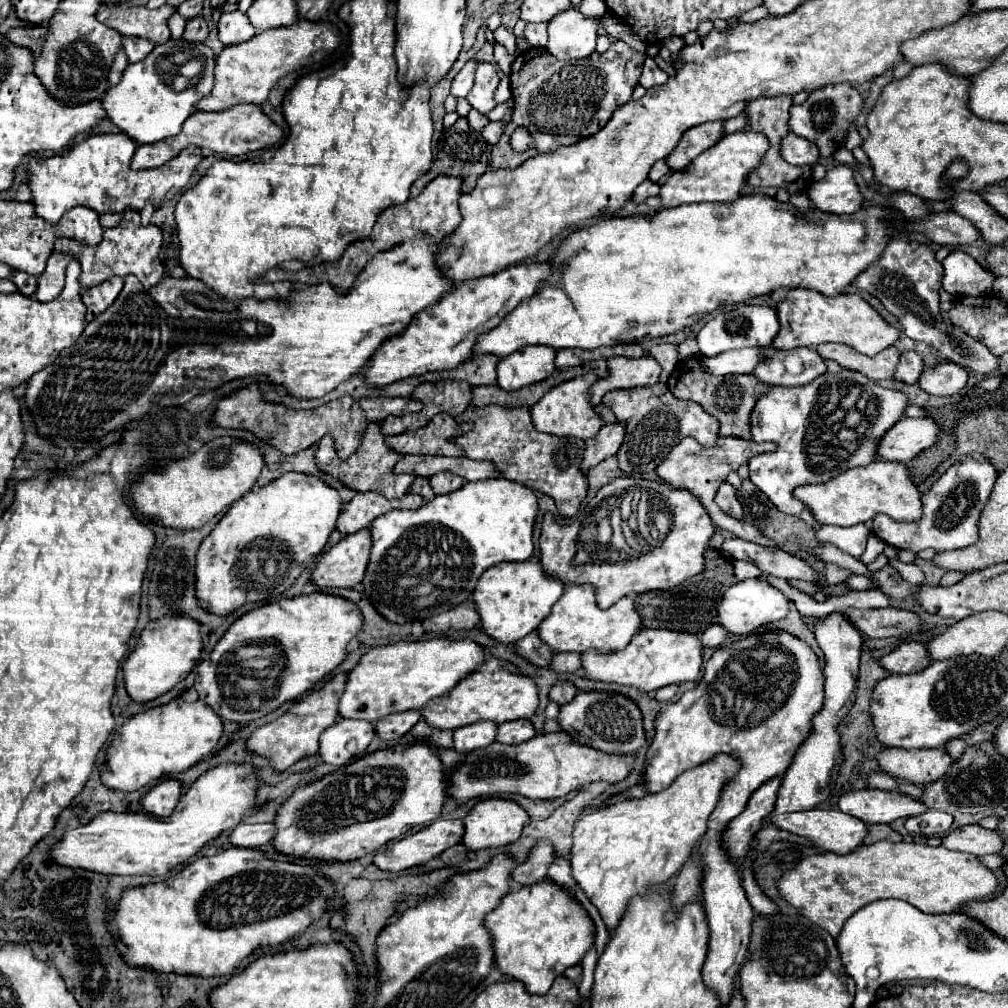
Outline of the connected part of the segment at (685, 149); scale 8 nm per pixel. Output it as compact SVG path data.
M710 121L698 127L692 127L690 131L686 131L676 147L676 151L672 151L668 155L668 165L672 171L684 169L694 157L698 157L700 153L704 153L706 149L710 149L712 145L716 145L722 137L724 137L724 121Z

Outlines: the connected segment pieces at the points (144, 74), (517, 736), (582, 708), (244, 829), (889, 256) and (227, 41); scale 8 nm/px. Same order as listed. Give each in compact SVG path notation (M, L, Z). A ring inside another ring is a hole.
M172 39L170 45L166 45L166 51L162 49L162 45L156 45L154 51L146 59L142 59L138 63L130 63L126 67L122 81L116 87L108 89L106 97L102 99L102 105L108 113L108 117L120 129L140 143L156 143L156 141L174 137L182 131L184 121L196 111L196 103L200 99L204 99L206 95L210 95L212 85L214 85L214 63L216 63L216 55L204 43L190 43L184 39L180 39L180 41ZM178 47L186 53L190 53L194 57L202 57L206 61L204 71L198 77L198 83L186 81L180 75L170 79L168 59L172 57L172 53L178 51Z
M518 719L518 721L498 725L496 741L506 743L506 745L516 745L516 743L524 743L526 739L532 739L534 735L536 735L536 729L534 729L532 721Z
M578 691L570 703L560 707L558 723L564 731L574 735L582 743L598 747L606 753L634 753L646 743L642 711L630 697L622 693Z
M240 823L230 833L230 841L236 847L262 847L274 839L274 823Z
M898 235L888 243L880 261L868 267L864 273L860 273L854 285L878 297L886 305L886 309L898 317L898 321L904 327L904 333L910 339L922 341L932 349L936 349L936 355L940 361L944 363L950 361L968 371L976 371L982 375L998 373L1000 357L992 355L992 351L984 343L970 339L970 335L966 335L962 327L954 327L948 321L948 317L940 313L938 289L942 287L942 275L944 275L944 269L936 261L934 251L930 247L912 243L908 241L906 235Z
M232 11L224 13L218 21L218 37L224 45L238 45L244 41L250 41L250 37L258 33L258 29L246 19L246 13Z

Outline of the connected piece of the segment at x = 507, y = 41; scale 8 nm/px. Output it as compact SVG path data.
M500 25L496 31L494 31L494 37L496 37L496 43L500 43L500 45L504 45L506 49L508 49L508 53L513 58L516 58L517 55L517 45L516 45L516 37L514 33L508 31L508 27L504 27L504 25Z

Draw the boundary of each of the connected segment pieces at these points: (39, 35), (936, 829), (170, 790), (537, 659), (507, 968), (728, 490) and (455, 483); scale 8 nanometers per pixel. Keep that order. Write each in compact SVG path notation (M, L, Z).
M36 25L36 27L14 27L6 33L6 37L20 47L28 47L32 53L40 55L42 53L42 41L46 39L46 27Z
M930 809L928 813L922 813L922 815L916 815L916 817L910 817L906 819L904 827L910 831L910 833L916 833L916 835L944 835L952 825L952 815L948 813L940 813L940 811L934 811Z
M166 779L152 787L150 793L142 799L144 811L158 815L158 817L168 817L174 807L178 805L178 799L182 797L182 783L178 779Z
M538 631L526 635L524 639L520 639L516 643L516 651L526 657L528 661L532 661L534 665L540 665L540 667L548 667L552 657L554 657L554 651L540 639Z
M548 877L524 885L516 893L508 893L500 907L486 915L486 927L494 939L494 955L500 971L522 981L530 993L538 995L544 995L568 967L578 965L592 949L596 937L596 925L588 911L572 897L568 887Z
M724 481L724 483L718 487L718 493L716 493L714 501L718 503L718 507L720 507L724 513L728 513L728 515L732 515L732 517L736 517L736 519L742 519L742 505L740 505L740 501L738 501L736 489L734 489L728 481Z
M438 473L438 475L434 475L430 479L430 485L432 485L432 489L434 489L436 495L440 495L440 493L452 493L462 483L464 483L464 479L458 477L458 475L452 475L452 473Z

